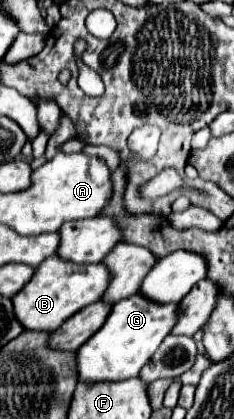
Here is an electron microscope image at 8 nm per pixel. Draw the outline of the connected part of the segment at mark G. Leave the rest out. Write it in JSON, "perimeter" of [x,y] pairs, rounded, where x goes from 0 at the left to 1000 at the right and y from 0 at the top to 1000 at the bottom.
{"perimeter":[[[577,699],[483,728],[457,771],[329,838],[338,909],[509,909],[585,900],[603,876],[654,852],[688,814],[731,800],[765,766],[765,723],[671,723]]]}

